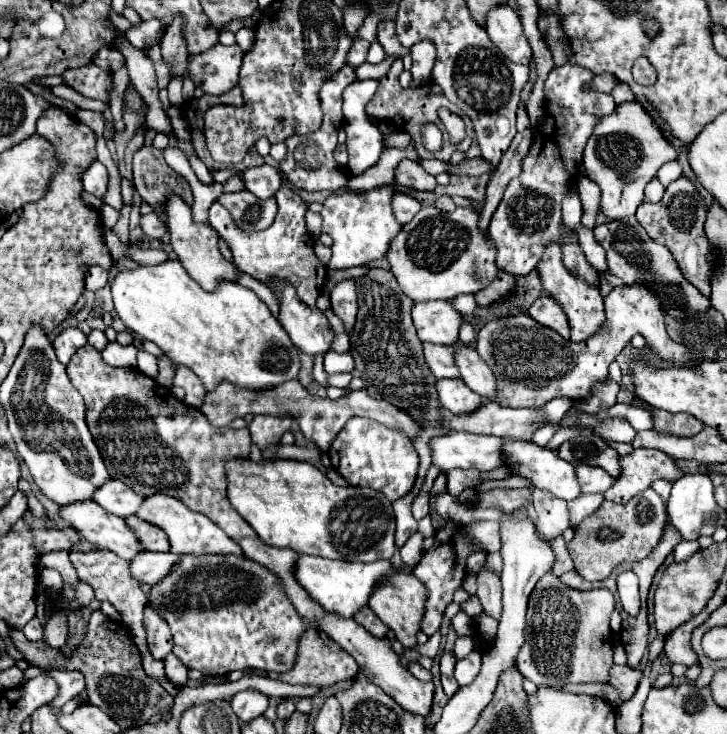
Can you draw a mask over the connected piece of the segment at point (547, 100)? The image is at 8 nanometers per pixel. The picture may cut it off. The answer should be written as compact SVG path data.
M566 63L554 67L544 83L544 121L534 127L534 141L522 161L522 173L508 183L488 227L498 251L496 265L510 275L528 275L536 267L544 243L560 243L560 235L564 235L562 201L578 179L584 145L598 117L612 113L616 107L610 93L586 89L592 77L590 71Z

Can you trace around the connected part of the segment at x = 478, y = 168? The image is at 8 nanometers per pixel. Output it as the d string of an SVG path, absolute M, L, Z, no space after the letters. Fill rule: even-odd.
M476 157L476 159L462 161L458 165L450 165L448 171L450 173L462 173L462 175L482 175L482 173L492 173L494 165L482 157Z

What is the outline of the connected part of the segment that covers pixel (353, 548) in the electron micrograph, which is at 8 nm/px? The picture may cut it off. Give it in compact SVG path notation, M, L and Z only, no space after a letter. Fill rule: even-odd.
M228 459L228 501L238 515L256 531L256 535L272 547L290 547L296 553L318 555L340 561L380 561L394 553L394 515L392 503L368 487L338 487L314 465L296 459L266 459L256 463L252 459Z

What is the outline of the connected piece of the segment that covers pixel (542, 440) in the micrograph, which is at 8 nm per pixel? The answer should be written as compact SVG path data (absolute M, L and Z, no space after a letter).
M546 423L544 427L540 427L536 433L534 433L534 437L532 437L532 441L536 443L536 445L546 445L550 439L552 439L552 435L556 433L556 425L554 423Z

